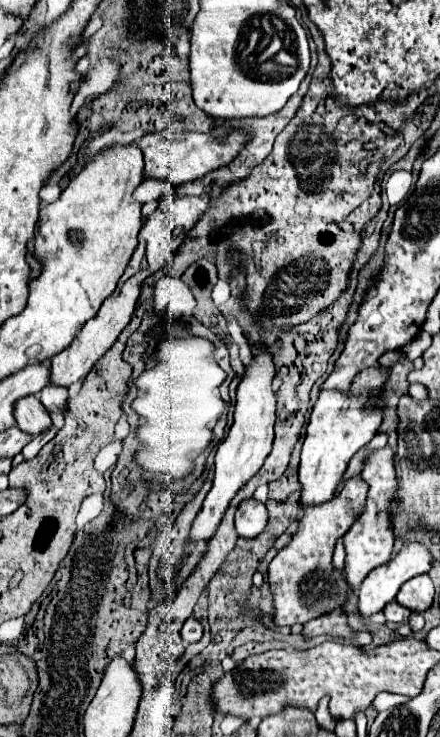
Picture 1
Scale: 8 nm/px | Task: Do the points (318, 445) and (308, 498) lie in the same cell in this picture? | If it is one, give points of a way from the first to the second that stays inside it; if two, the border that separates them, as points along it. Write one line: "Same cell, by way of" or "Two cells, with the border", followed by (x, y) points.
Same cell, by way of (330, 470)

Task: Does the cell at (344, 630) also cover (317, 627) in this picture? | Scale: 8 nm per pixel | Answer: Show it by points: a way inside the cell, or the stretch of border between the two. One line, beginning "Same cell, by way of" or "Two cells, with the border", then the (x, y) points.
Same cell, by way of (330, 631)

